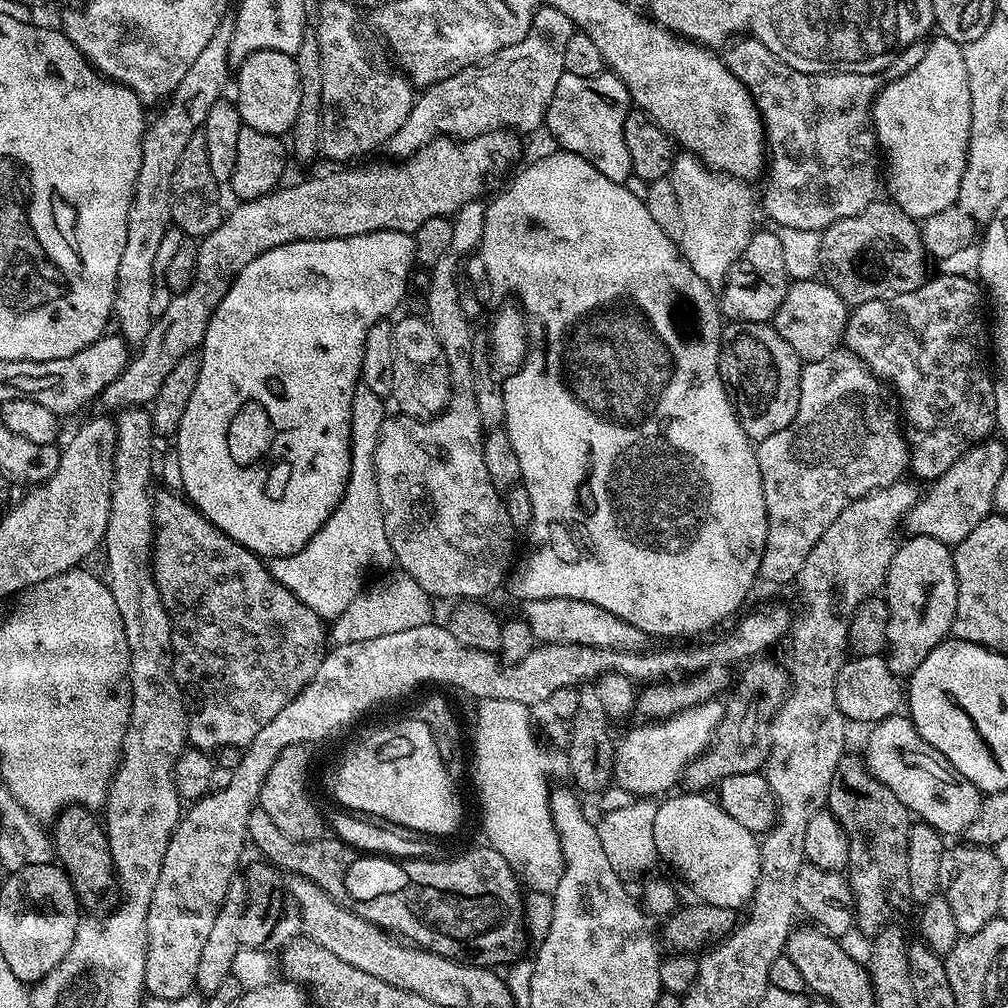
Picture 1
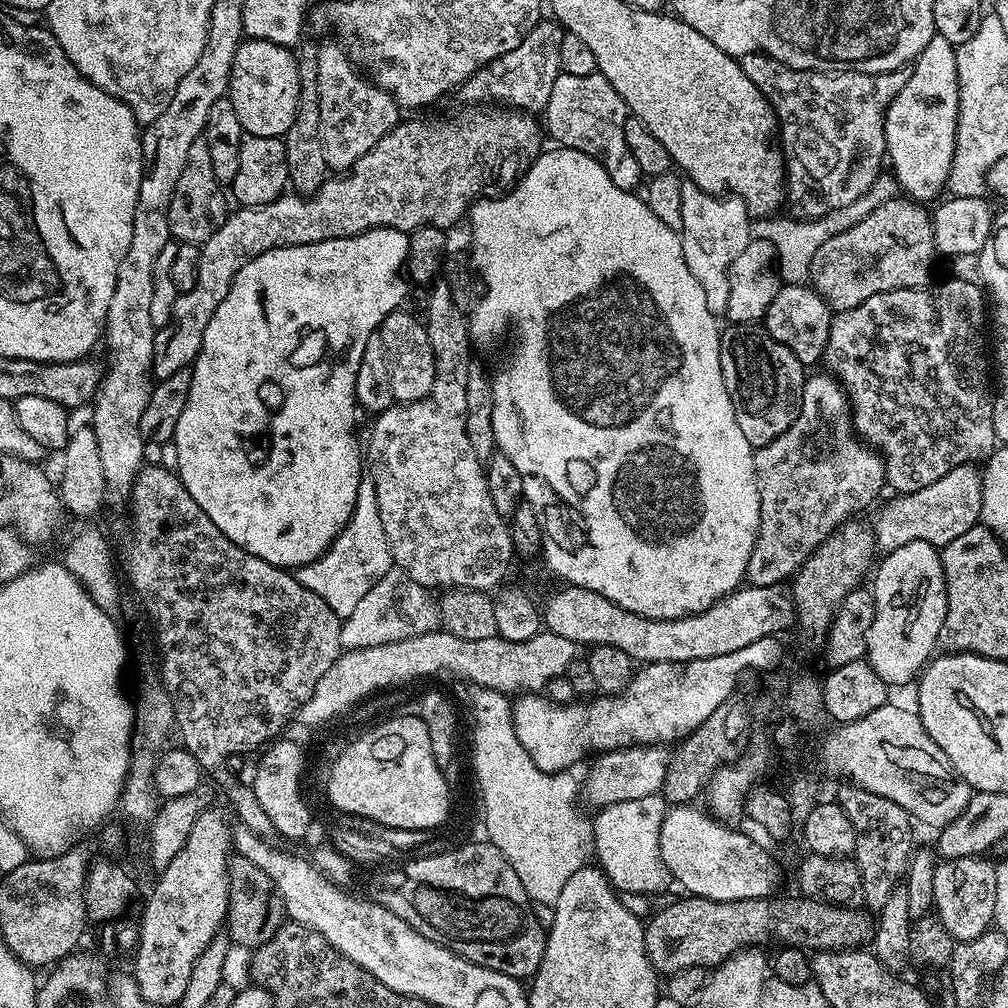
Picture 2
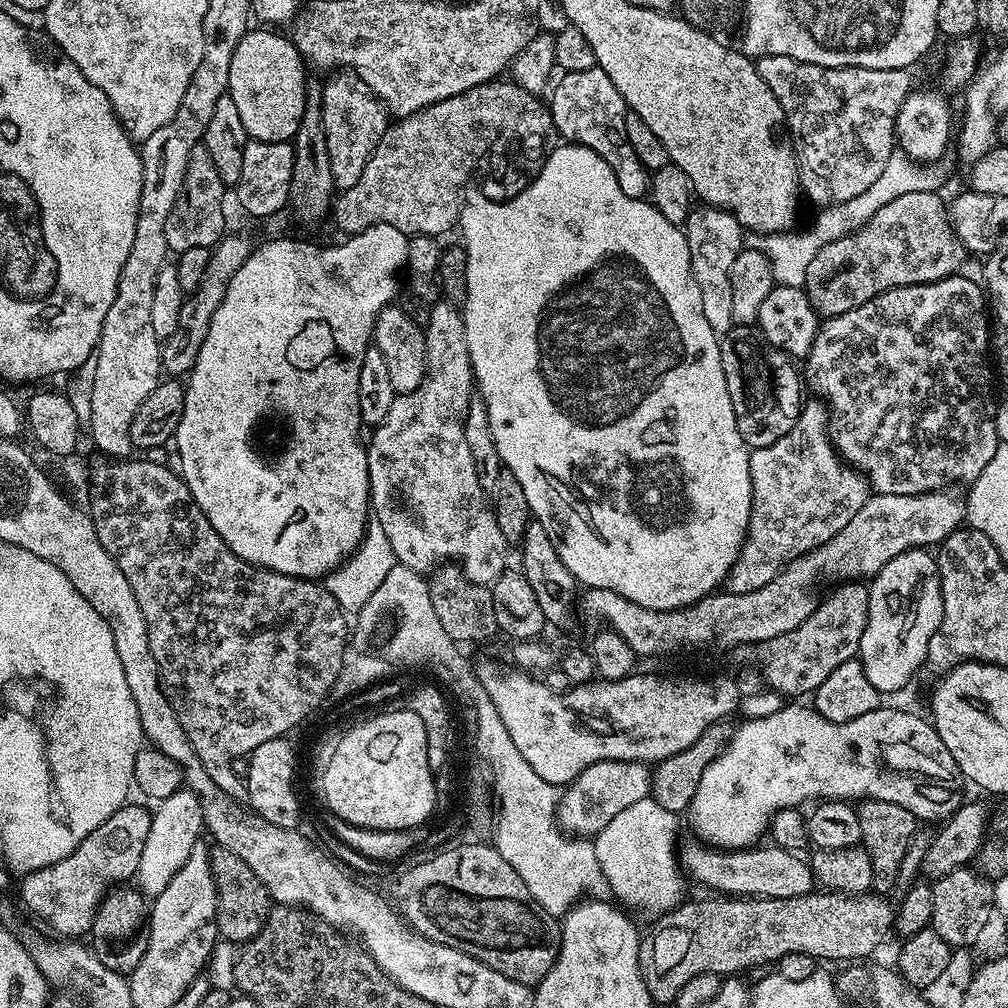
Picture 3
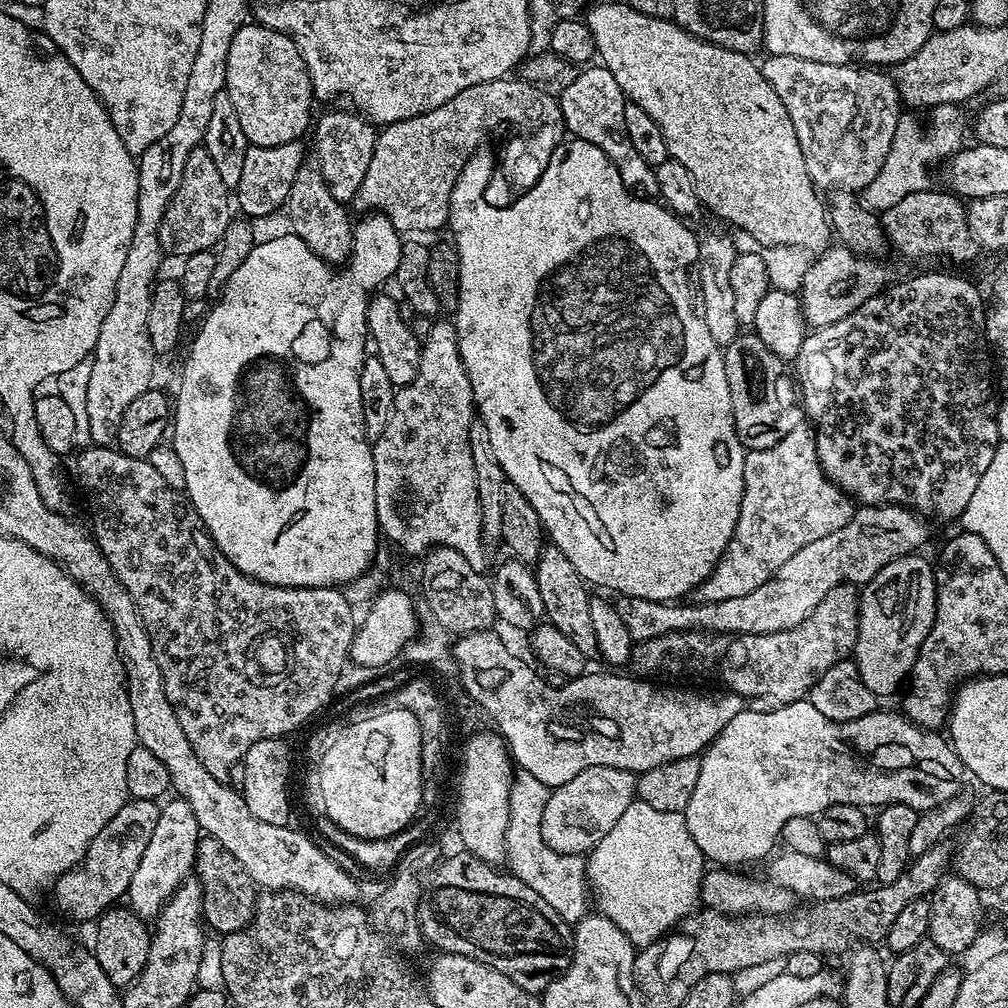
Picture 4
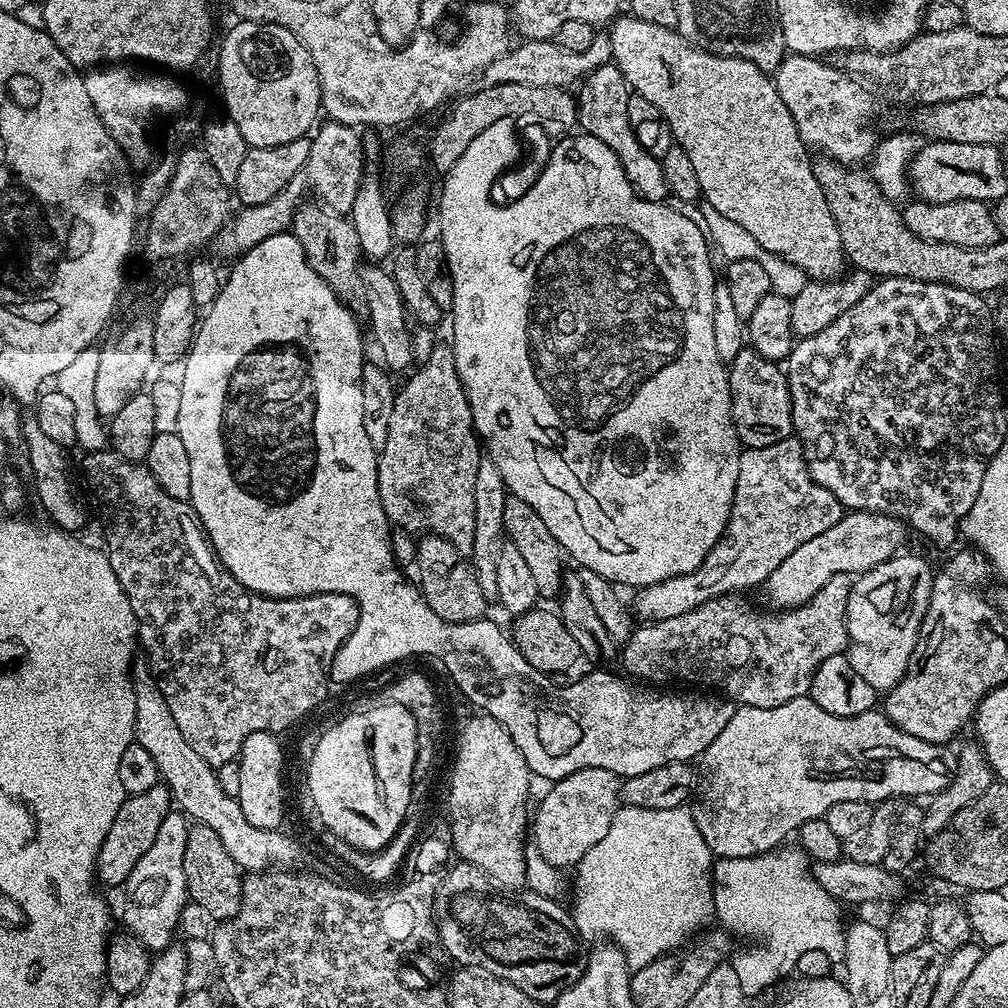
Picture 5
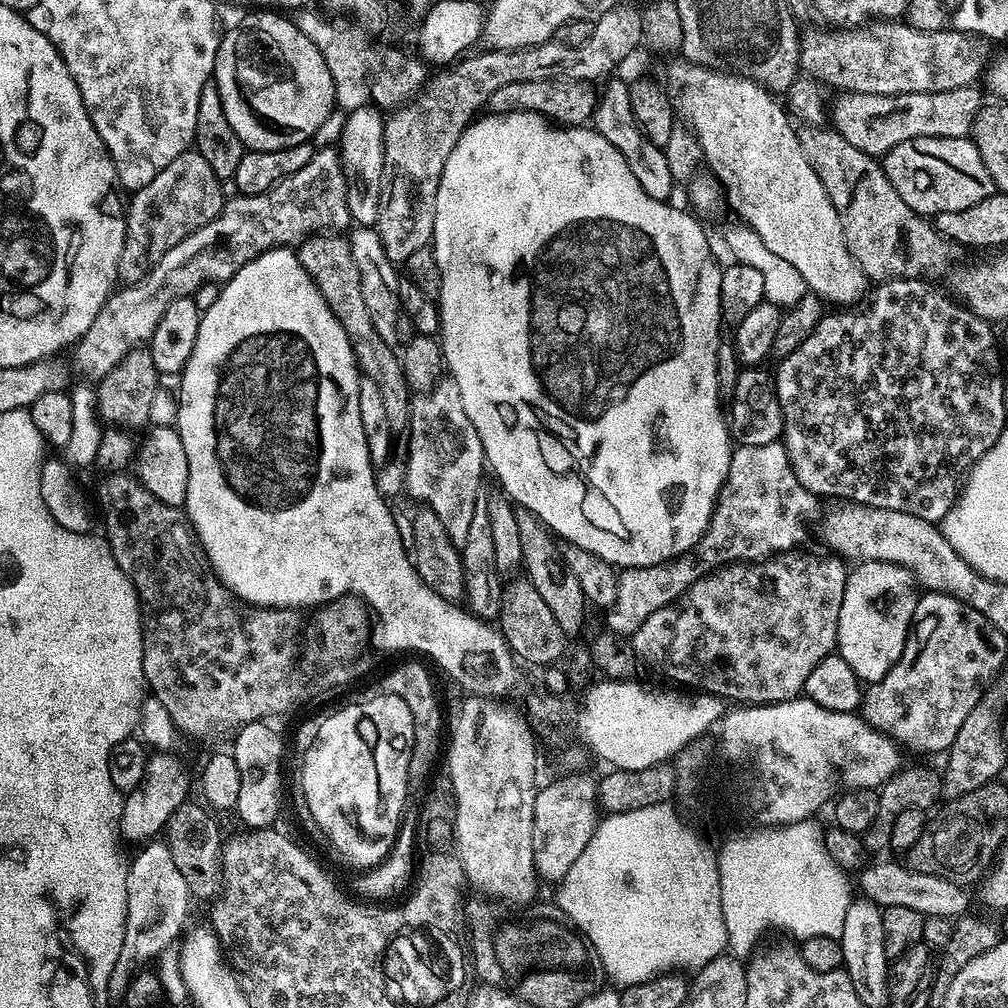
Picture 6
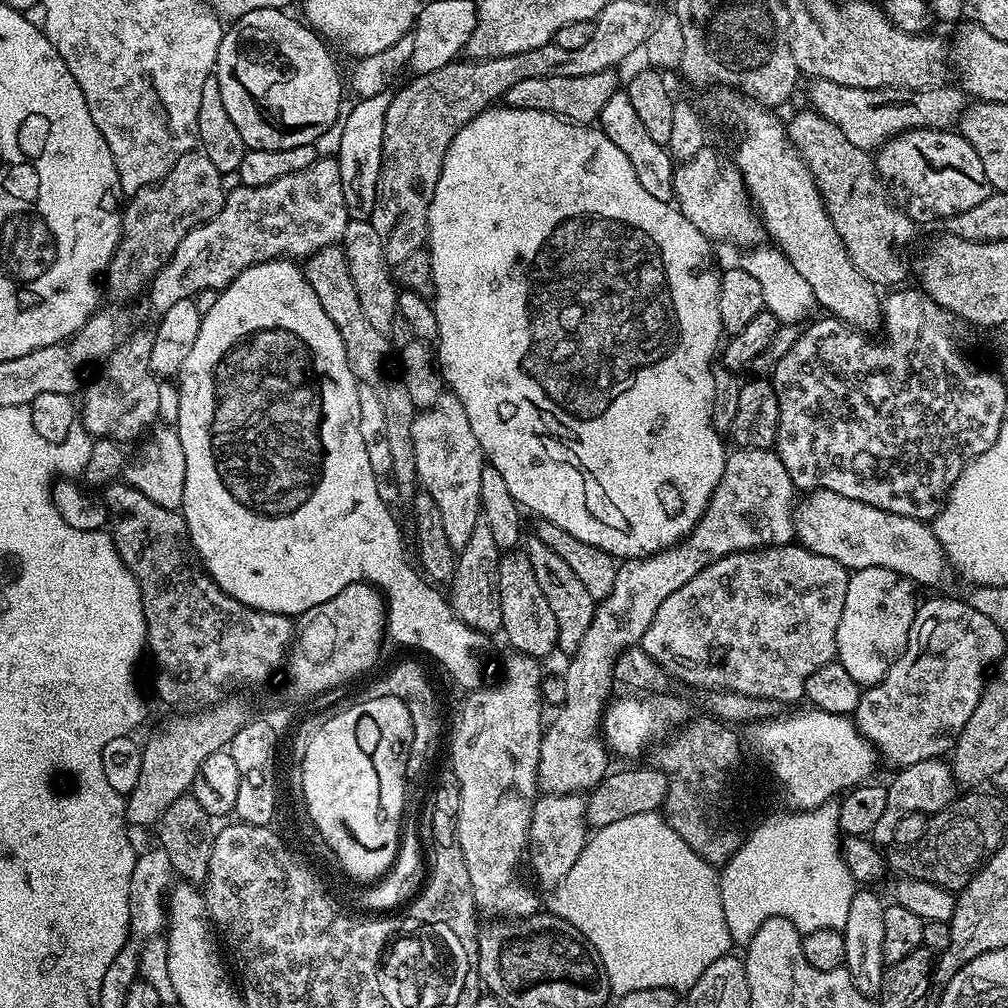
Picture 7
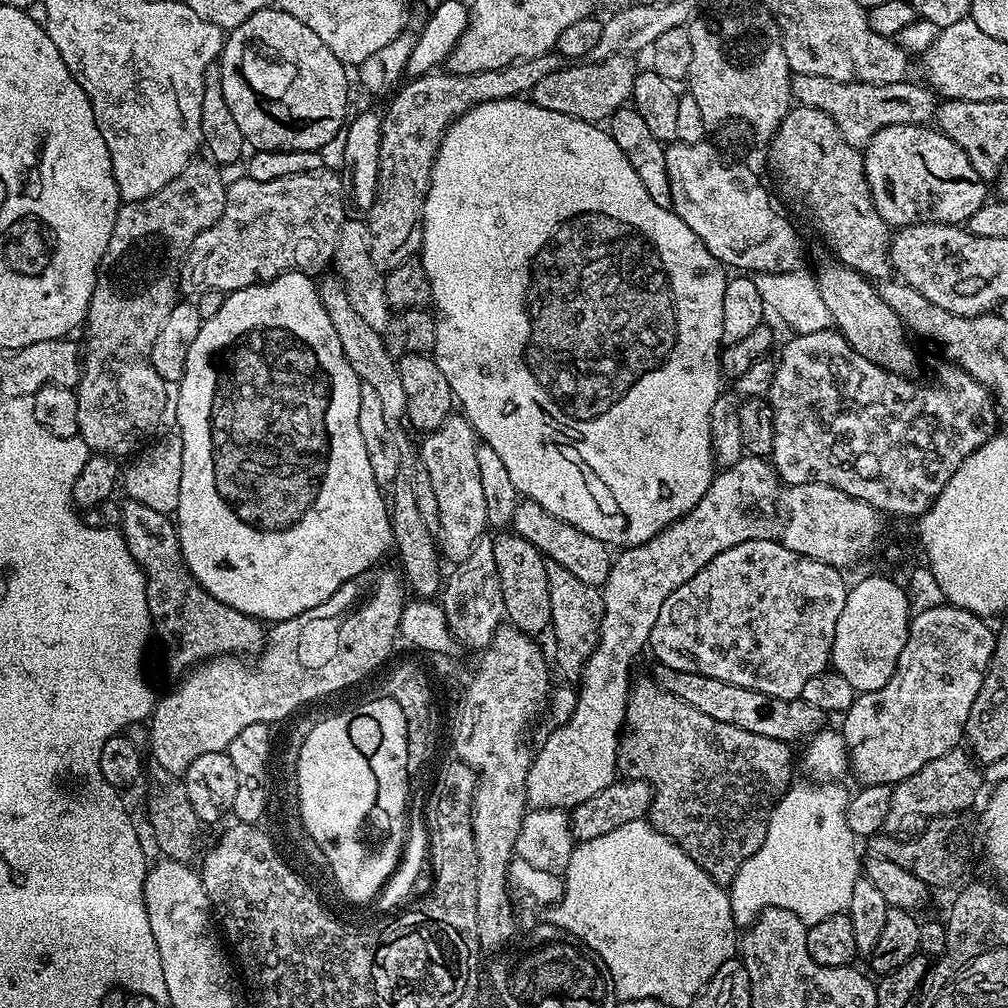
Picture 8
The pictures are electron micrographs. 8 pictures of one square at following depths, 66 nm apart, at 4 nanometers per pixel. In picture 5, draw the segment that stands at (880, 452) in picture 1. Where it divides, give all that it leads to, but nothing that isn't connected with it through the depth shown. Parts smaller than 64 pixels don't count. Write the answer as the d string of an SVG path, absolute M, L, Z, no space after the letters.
M789 438L782 442L774 442L774 446L766 446L765 448L744 448L738 458L738 482L734 486L734 502L732 509L728 515L728 525L724 528L724 533L718 538L718 542L710 550L710 554L706 554L704 565L701 568L694 569L690 574L682 574L681 576L672 576L669 580L664 580L660 584L651 584L645 588L639 589L635 593L636 596L636 612L640 618L647 621L665 620L666 618L678 618L678 614L686 614L690 610L694 610L698 606L713 600L719 596L731 596L741 593L744 589L763 585L770 574L774 574L774 570L778 570L778 566L782 566L782 562L786 562L786 558L790 558L790 554L794 554L794 550L798 550L798 546L802 546L802 542L810 542L810 538L818 538L818 534L830 530L830 526L834 526L844 517L846 509L844 505L838 502L838 498L834 498L834 494L830 494L830 490L826 490L826 486L818 486L814 482L814 478L810 478L810 470L804 461L804 448L800 441L795 438Z

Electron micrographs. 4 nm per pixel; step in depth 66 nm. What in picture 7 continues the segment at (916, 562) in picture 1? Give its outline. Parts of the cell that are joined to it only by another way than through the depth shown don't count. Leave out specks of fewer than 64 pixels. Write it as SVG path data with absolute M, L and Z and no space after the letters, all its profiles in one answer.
M858 568L849 575L846 606L842 606L842 622L838 622L836 631L836 655L854 682L862 686L879 684L892 663L904 653L918 607L912 591L912 581L894 570Z

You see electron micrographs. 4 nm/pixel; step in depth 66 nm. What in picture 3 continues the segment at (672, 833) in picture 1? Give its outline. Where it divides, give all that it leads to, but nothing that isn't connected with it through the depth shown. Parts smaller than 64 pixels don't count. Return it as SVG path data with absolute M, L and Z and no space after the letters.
M695 838L681 843L678 848L678 859L681 869L689 877L692 876L700 884L705 884L708 888L713 888L713 893L723 894L728 898L794 898L795 896L805 896L807 892L813 891L814 879L812 865L807 859L799 860L801 857L794 852L787 852L775 846L753 846L741 848L739 850L721 850L713 848L710 844L705 844Z

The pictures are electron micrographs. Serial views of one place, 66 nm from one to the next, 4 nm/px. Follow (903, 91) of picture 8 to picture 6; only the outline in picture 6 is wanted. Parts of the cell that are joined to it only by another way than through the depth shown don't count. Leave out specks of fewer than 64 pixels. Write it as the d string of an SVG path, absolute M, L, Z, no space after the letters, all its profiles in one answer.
M979 87L959 88L949 92L923 92L922 94L862 94L849 92L842 96L834 112L835 131L858 150L873 158L887 154L894 146L914 138L937 136L938 138L971 137L986 101L980 97Z

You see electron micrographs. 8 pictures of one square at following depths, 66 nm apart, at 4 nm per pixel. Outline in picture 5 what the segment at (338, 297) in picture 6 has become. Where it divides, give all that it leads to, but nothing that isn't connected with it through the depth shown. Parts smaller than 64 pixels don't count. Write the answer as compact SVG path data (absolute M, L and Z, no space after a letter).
M303 203L296 209L290 229L306 254L307 264L331 286L336 296L348 305L353 315L365 315L365 284L361 278L362 266L359 265L360 260L362 261L359 227L353 221L348 222L347 217L334 213L319 203L308 203Z

